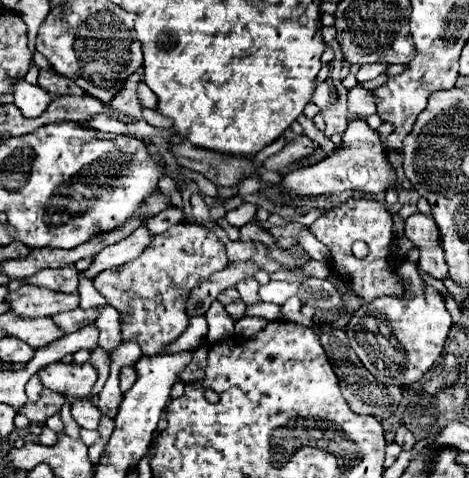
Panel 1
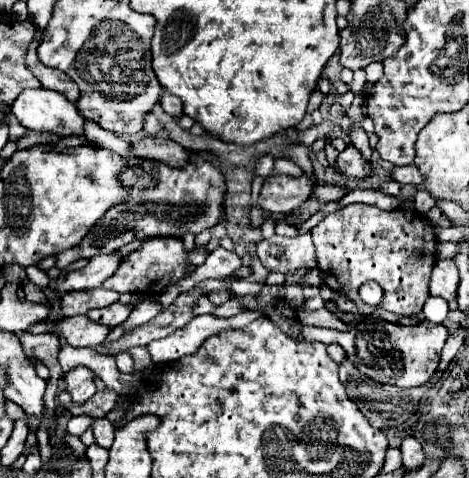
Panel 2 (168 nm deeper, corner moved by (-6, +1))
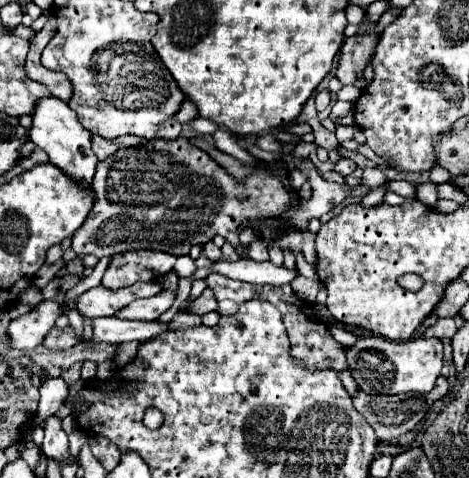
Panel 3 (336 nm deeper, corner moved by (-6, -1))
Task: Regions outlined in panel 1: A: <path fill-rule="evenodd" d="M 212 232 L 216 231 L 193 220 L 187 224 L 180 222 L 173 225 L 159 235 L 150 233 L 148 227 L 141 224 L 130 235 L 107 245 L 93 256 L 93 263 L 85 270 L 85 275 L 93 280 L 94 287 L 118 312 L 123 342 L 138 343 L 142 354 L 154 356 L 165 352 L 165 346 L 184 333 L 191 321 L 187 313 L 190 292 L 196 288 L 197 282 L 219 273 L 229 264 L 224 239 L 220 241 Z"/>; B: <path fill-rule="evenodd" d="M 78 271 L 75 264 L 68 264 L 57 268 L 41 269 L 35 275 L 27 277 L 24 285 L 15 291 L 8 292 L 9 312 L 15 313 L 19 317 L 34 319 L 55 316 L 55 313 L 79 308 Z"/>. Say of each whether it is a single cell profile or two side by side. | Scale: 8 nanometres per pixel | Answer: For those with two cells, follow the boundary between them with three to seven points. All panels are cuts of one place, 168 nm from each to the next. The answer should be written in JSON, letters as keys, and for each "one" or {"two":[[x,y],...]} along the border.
{"A":{"two":[[154,234],[138,256],[121,265],[104,269],[92,279]]},"B":{"two":[[26,282],[53,290],[77,294]]}}

